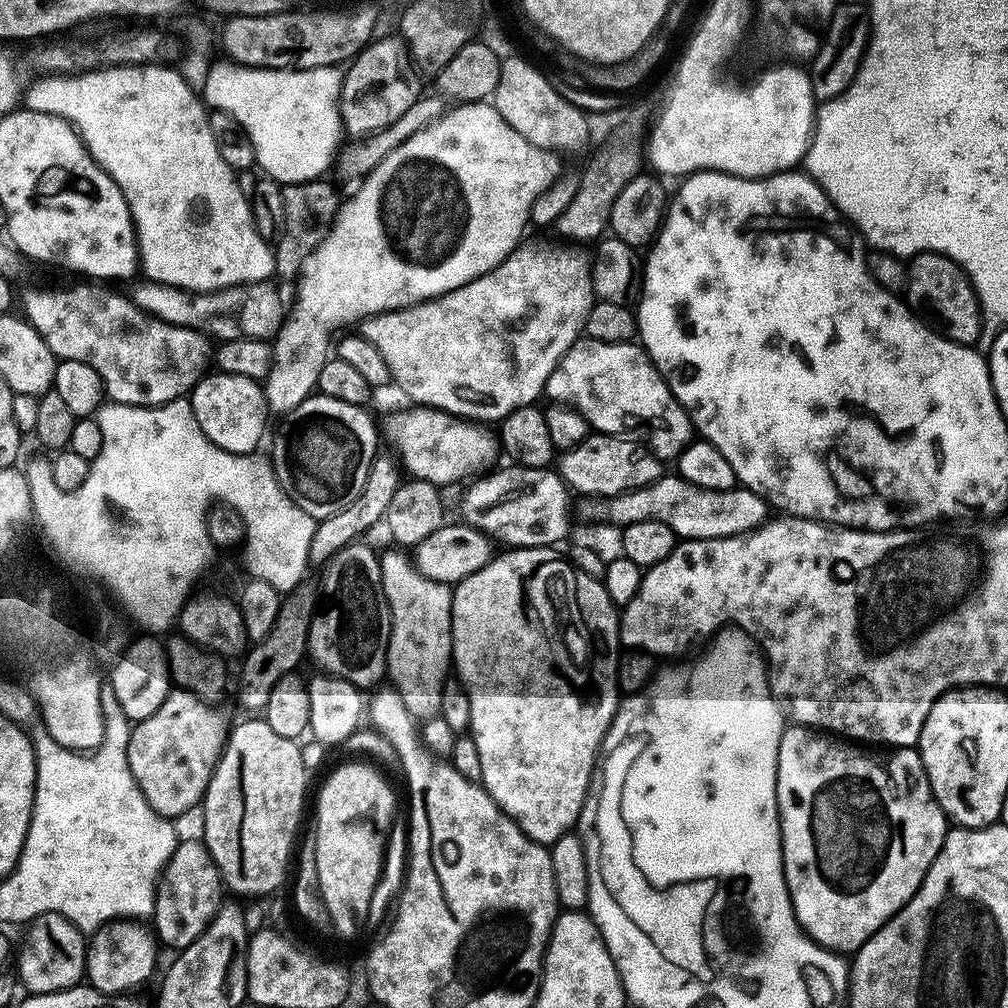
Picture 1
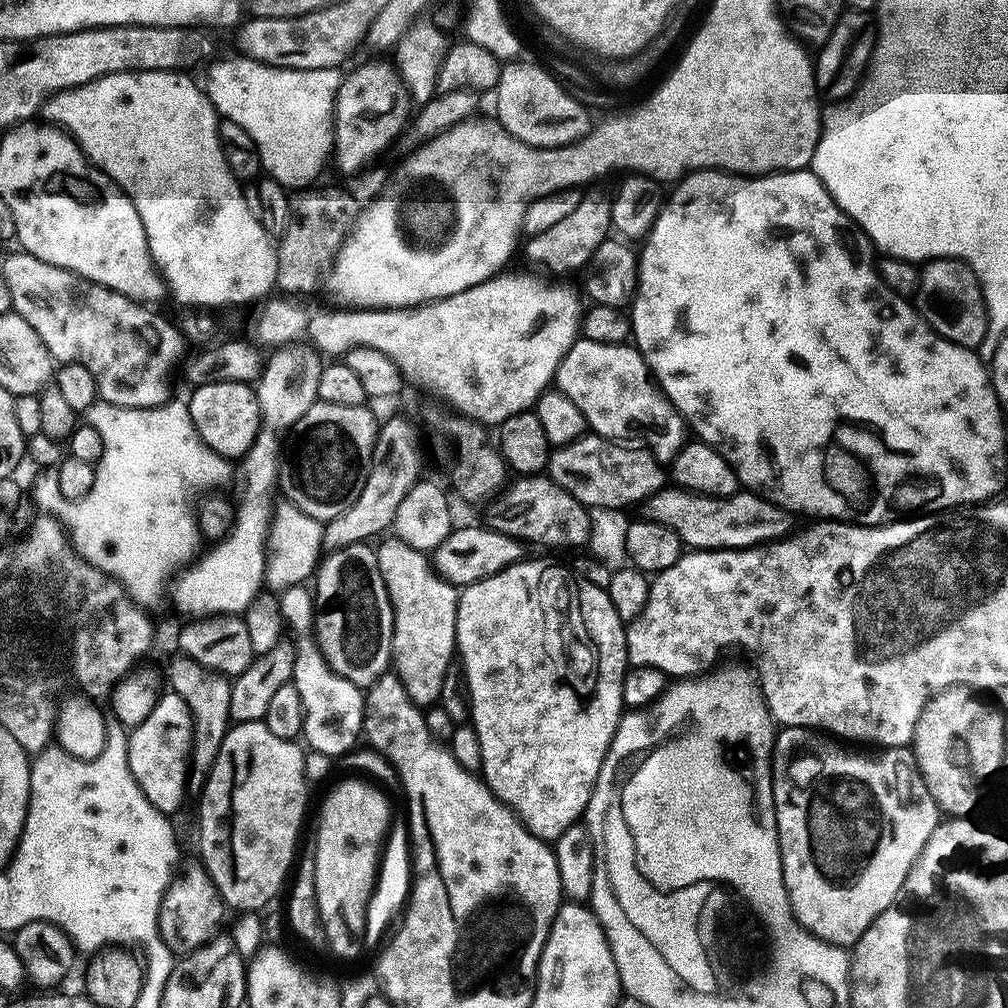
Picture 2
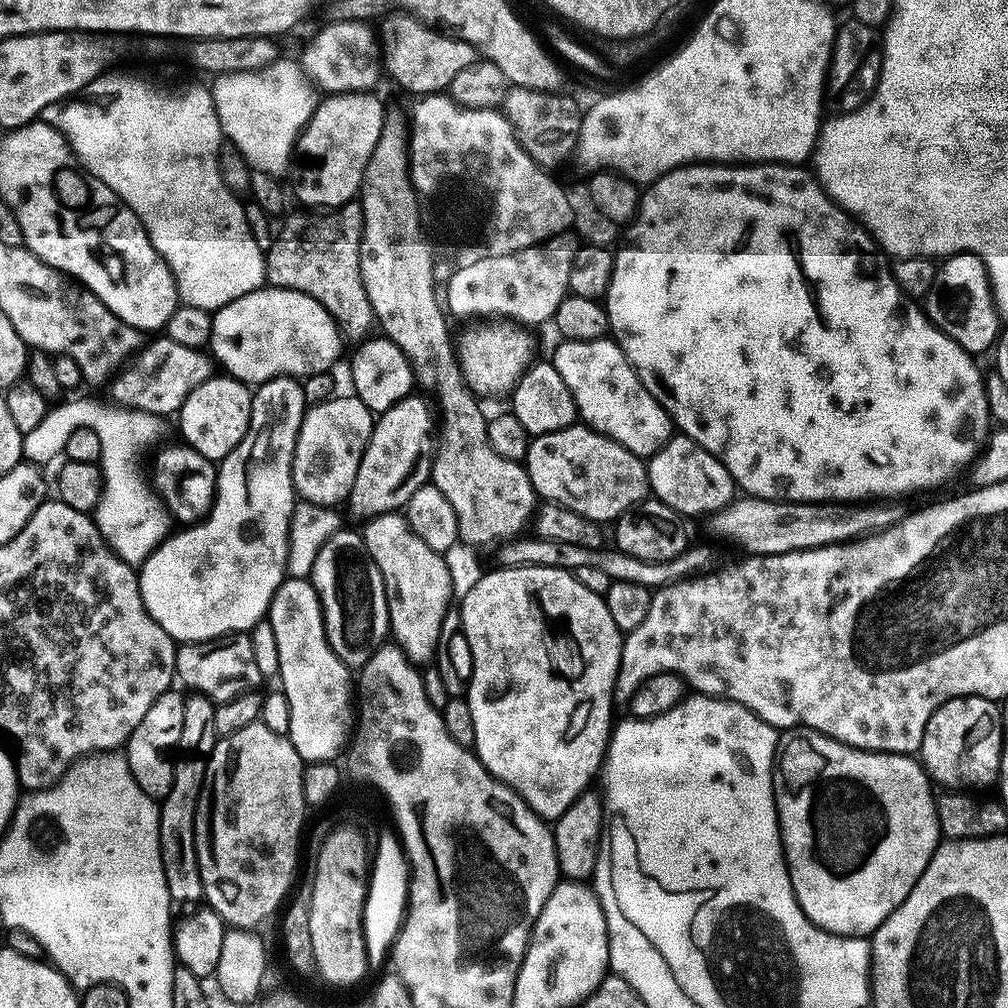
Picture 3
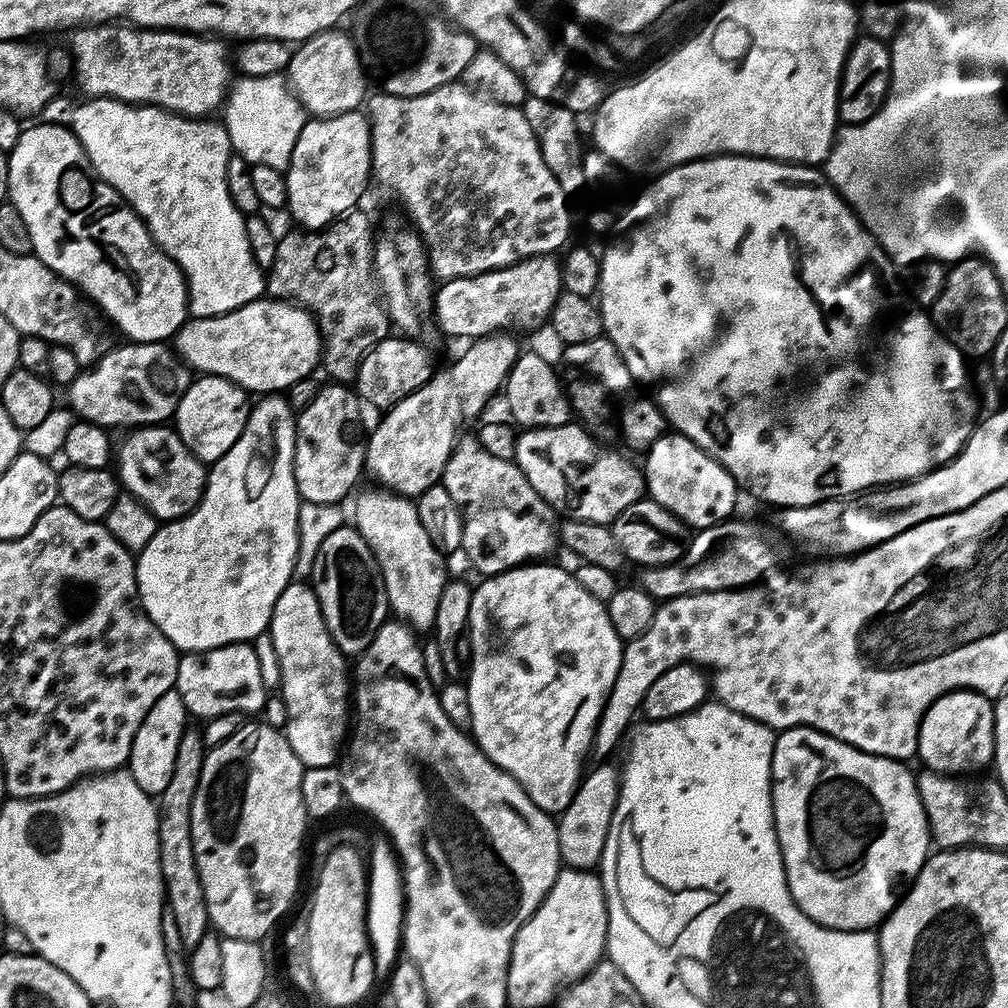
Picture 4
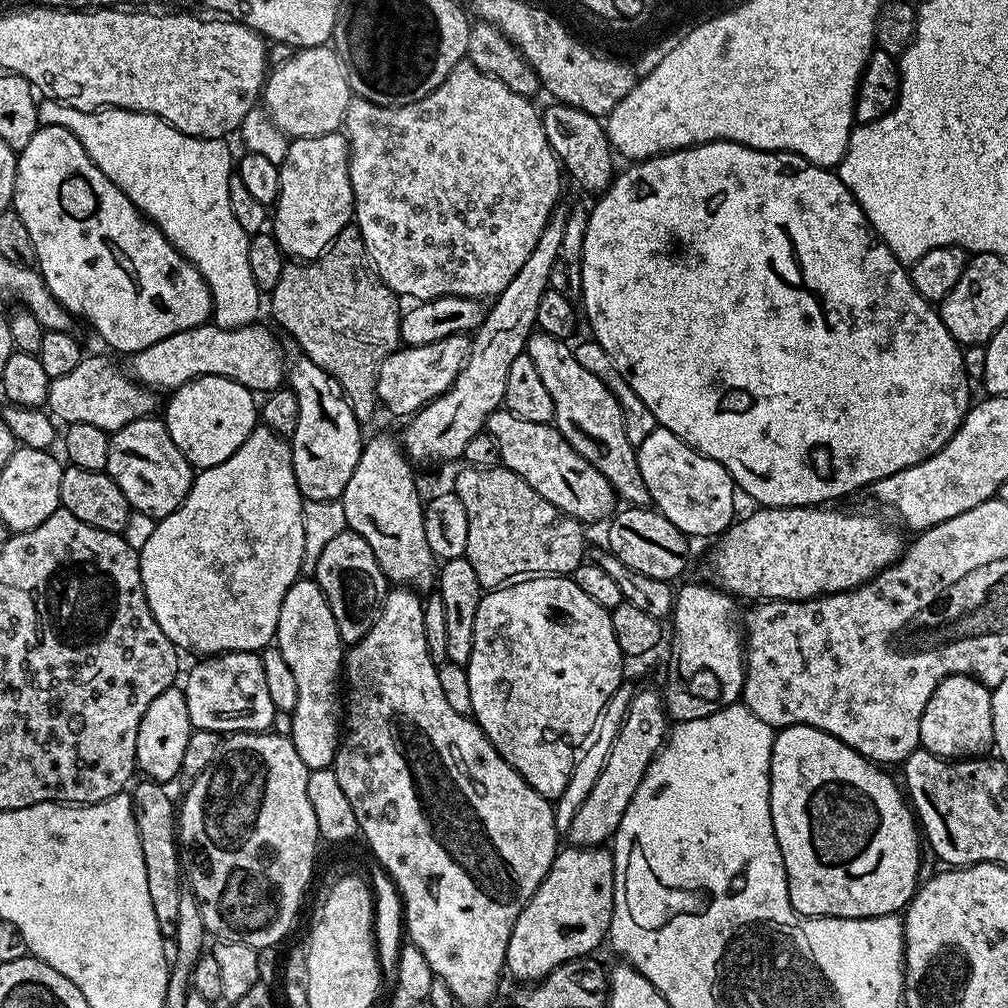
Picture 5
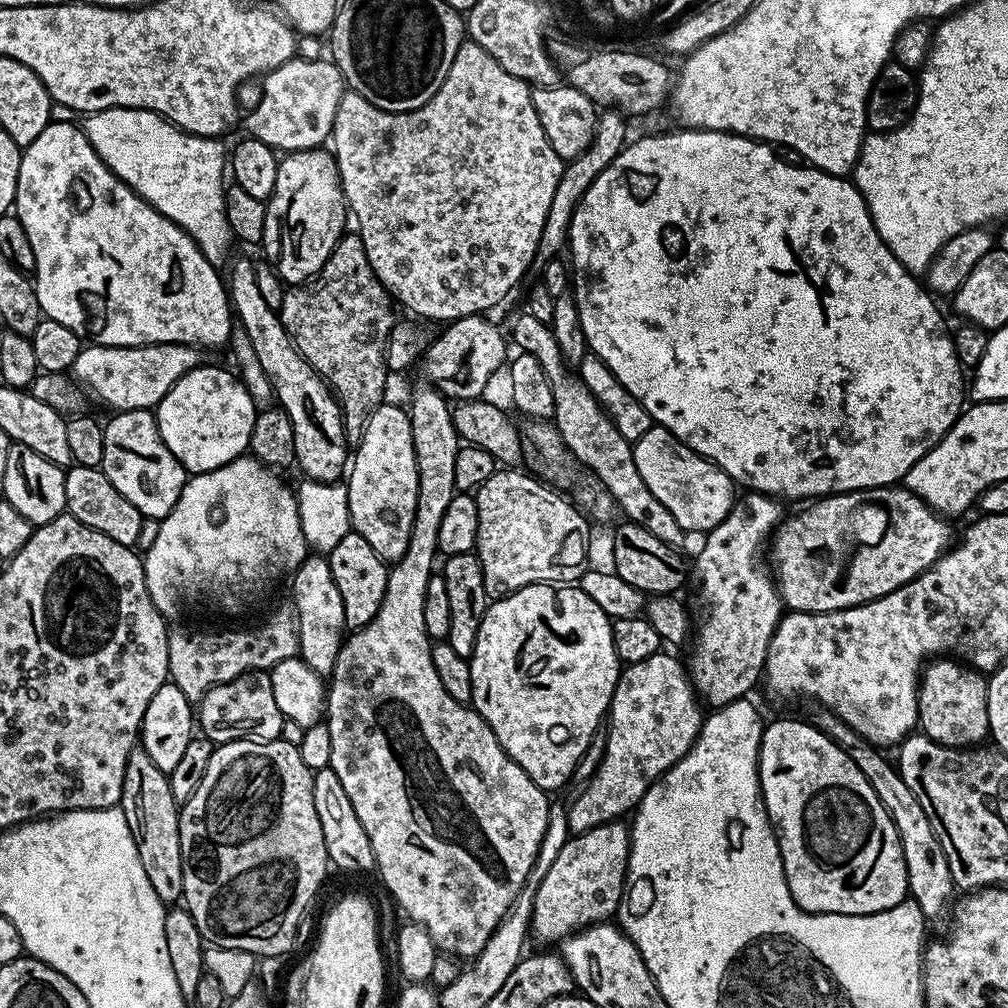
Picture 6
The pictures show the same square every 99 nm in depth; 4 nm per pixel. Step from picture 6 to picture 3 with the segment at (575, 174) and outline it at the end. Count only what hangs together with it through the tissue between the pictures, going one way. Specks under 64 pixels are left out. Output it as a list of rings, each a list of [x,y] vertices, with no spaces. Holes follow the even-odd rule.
[[[409,394],[393,404],[388,411],[379,413],[374,422],[380,426],[372,425],[376,436],[392,436],[392,440],[368,439],[353,488],[372,488],[368,496],[376,500],[376,508],[395,512],[397,510],[392,504],[398,508],[407,505],[408,499],[422,485],[429,483],[434,455],[434,416],[428,413],[426,401],[419,400],[416,394]]]

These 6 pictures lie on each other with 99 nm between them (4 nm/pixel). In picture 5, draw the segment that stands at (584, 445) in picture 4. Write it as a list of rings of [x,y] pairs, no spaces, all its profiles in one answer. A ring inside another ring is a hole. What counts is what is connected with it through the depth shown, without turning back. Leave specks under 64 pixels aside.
[[[497,410],[490,414],[486,431],[498,442],[500,464],[518,474],[560,512],[581,522],[603,521],[613,515],[618,497],[610,482],[606,482],[602,470],[582,458],[582,454],[578,454],[578,450],[574,450],[552,424],[526,422],[512,412]]]

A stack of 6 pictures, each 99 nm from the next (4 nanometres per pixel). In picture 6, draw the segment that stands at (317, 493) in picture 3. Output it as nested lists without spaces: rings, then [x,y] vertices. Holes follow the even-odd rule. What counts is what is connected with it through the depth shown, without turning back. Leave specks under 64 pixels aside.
[[[234,260],[231,261],[233,264],[228,276],[226,272],[228,298],[239,327],[249,335],[250,343],[262,364],[262,370],[265,371],[266,378],[272,383],[275,403],[283,408],[294,426],[295,463],[300,464],[301,470],[305,472],[303,475],[309,480],[339,481],[345,475],[346,465],[350,460],[350,445],[344,438],[344,417],[340,411],[339,403],[332,395],[332,389],[328,387],[328,383],[312,369],[310,362],[306,362],[304,355],[297,350],[296,343],[288,337],[288,331],[282,326],[278,313],[270,310],[270,306],[266,306],[266,301],[262,299],[262,293],[258,291],[258,281],[254,278],[256,264],[248,260]]]

